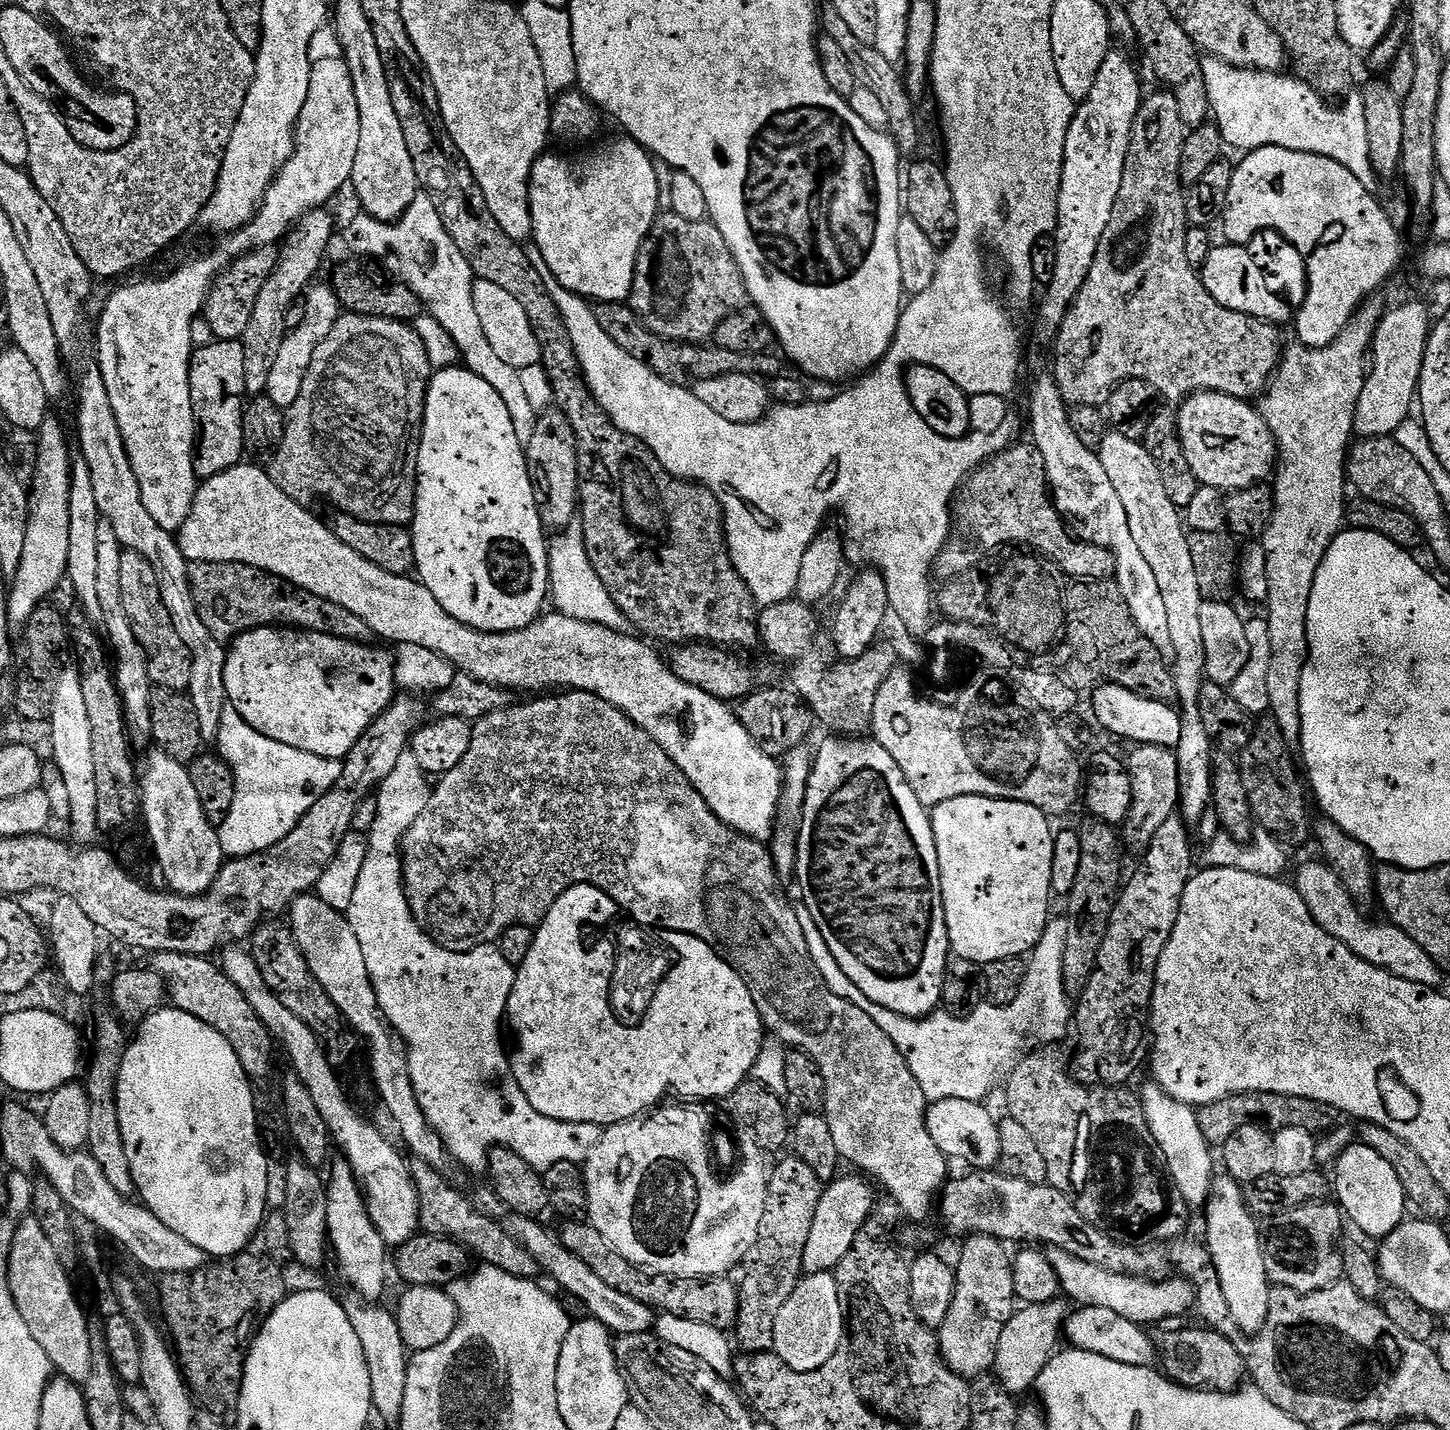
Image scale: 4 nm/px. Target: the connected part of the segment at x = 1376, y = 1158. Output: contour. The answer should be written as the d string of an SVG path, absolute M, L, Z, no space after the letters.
M1355 1142L1340 1155L1339 1160L1335 1161L1335 1168L1335 1199L1343 1215L1351 1223L1353 1220L1366 1235L1383 1238L1389 1236L1399 1224L1404 1223L1406 1197L1402 1190L1402 1182L1398 1182L1398 1174L1394 1174L1390 1162L1386 1162L1386 1158L1378 1154L1378 1150L1370 1150L1370 1146Z

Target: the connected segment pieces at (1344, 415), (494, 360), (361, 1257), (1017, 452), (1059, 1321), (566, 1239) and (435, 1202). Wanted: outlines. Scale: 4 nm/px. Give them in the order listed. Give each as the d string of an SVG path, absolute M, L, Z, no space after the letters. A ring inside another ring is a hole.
M1365 299L1357 308L1352 323L1330 346L1307 348L1299 342L1292 342L1289 348L1287 345L1272 383L1258 400L1262 418L1270 426L1278 449L1278 467L1274 473L1276 508L1262 537L1269 579L1266 619L1270 630L1270 671L1266 674L1266 691L1270 693L1268 712L1271 719L1278 722L1282 734L1289 738L1299 737L1302 726L1300 679L1308 657L1310 590L1314 590L1314 578L1318 574L1318 566L1322 566L1322 558L1326 558L1326 550L1330 550L1334 538L1340 535L1346 524L1344 488L1348 454L1354 440L1354 414L1358 410L1358 398L1362 398L1366 357L1372 347L1372 337L1376 335L1376 328L1386 311L1386 304L1376 299Z
M417 194L414 202L399 220L376 220L373 216L359 214L348 224L344 232L344 240L353 257L367 258L379 262L399 283L408 285L427 315L438 322L458 346L463 363L478 378L486 378L494 390L506 402L506 410L510 410L510 419L514 421L514 434L524 445L530 442L538 414L551 409L555 396L552 382L541 363L517 370L514 366L506 366L502 358L490 347L486 334L482 331L482 321L474 310L474 294L472 285L474 277L470 262L458 250L454 238L446 230L434 202L426 194Z
M333 1159L332 1177L326 1180L328 1201L326 1202L326 1222L328 1223L328 1243L334 1253L334 1260L340 1263L346 1279L352 1283L351 1291L369 1302L379 1301L384 1292L384 1283L390 1276L390 1249L382 1234L370 1222L370 1214L364 1205L362 1186L356 1181L348 1161Z
M1025 442L1025 444L1016 444L1013 448L1008 448L997 451L992 459L987 460L985 464L980 465L967 480L964 481L955 501L954 501L954 524L962 535L976 536L976 540L984 548L1000 548L1003 544L1029 544L1029 549L1035 550L1037 553L1043 554L1045 557L1051 559L1053 564L1058 565L1066 575L1074 577L1075 580L1111 580L1116 575L1116 559L1110 550L1099 548L1097 544L1089 542L1087 539L1079 538L1075 540L1074 537L1068 533L1068 528L1063 524L1061 513L1058 511L1053 497L1050 495L1050 485L1048 482L1048 475L1046 474L1046 462L1042 462L1042 454L1036 448L1035 444Z
M1057 1298L1045 1304L1029 1304L1012 1313L1010 1322L1006 1322L1002 1330L1002 1339L998 1341L994 1369L995 1379L1007 1392L1021 1394L1033 1391L1036 1380L1057 1351L1056 1343L1062 1340L1064 1321L1070 1315L1067 1306L1063 1299Z
M564 1220L558 1228L560 1243L570 1254L582 1258L606 1286L618 1290L618 1294L626 1294L626 1298L634 1298L634 1302L642 1302L646 1307L663 1314L669 1312L678 1318L690 1318L690 1322L702 1322L706 1326L714 1326L725 1330L731 1329L738 1318L740 1309L740 1290L737 1281L723 1276L667 1276L656 1274L630 1263L602 1234L598 1234L591 1222L584 1220Z
M416 1160L411 1165L411 1170L412 1181L416 1184L420 1199L421 1233L429 1236L447 1236L450 1240L456 1240L471 1253L476 1255L477 1252L484 1259L481 1261L485 1265L506 1270L506 1274L521 1276L524 1280L541 1275L542 1269L534 1254L530 1254L528 1248L523 1248L499 1219L486 1215L469 1197L467 1200L458 1189L451 1188L441 1169L432 1168L425 1161Z

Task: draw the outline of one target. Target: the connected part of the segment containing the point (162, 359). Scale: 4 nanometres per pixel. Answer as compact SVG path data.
M335 55L324 56L321 60L317 59L312 65L310 90L306 90L306 106L302 106L302 114L296 123L294 154L288 159L286 166L280 168L280 173L273 178L272 184L266 190L264 200L260 203L259 208L256 209L256 216L253 220L246 226L242 226L238 231L227 233L221 239L224 240L221 244L213 246L212 252L186 261L177 272L172 272L169 276L162 277L161 280L140 280L137 284L128 284L125 288L118 289L105 302L104 309L100 312L100 325L96 328L97 353L95 352L95 355L98 357L102 382L106 382L106 394L110 396L110 407L114 410L114 418L118 420L118 430L122 432L122 442L126 446L126 454L130 458L130 466L134 466L134 478L138 478L138 490L142 490L142 502L145 504L146 510L150 510L150 518L154 518L154 522L158 522L158 526L162 526L162 530L167 532L179 533L180 527L186 522L186 518L190 514L190 506L194 506L194 498L198 487L198 477L192 461L196 451L197 434L196 419L194 418L192 399L190 398L190 366L192 365L192 353L194 351L192 347L192 327L201 313L203 313L204 303L208 300L208 292L212 288L212 283L238 257L245 256L247 252L253 252L255 248L270 246L271 244L279 245L304 215L312 212L315 208L324 208L327 205L327 200L334 199L343 188L346 188L346 185L352 179L354 158L358 158L358 138L362 135L362 118L358 118L358 94L354 90L354 82L350 78L350 66L346 66L343 55Z

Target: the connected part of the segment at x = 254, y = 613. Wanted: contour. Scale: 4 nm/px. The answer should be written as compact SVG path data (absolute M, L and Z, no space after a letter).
M192 562L188 566L188 577L194 594L194 606L198 606L198 614L202 622L206 622L206 630L210 630L210 634L214 634L214 638L221 642L231 642L255 628L273 626L287 626L302 632L317 632L357 642L369 639L370 633L362 618L266 570L245 564Z

